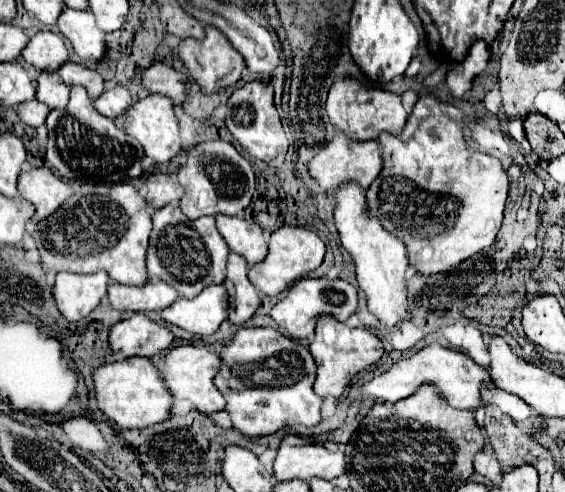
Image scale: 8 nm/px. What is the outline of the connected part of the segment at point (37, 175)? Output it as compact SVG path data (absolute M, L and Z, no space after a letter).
M37 167L19 175L19 197L35 205L33 223L41 223L43 219L47 219L71 195L71 185L55 177L47 167Z

